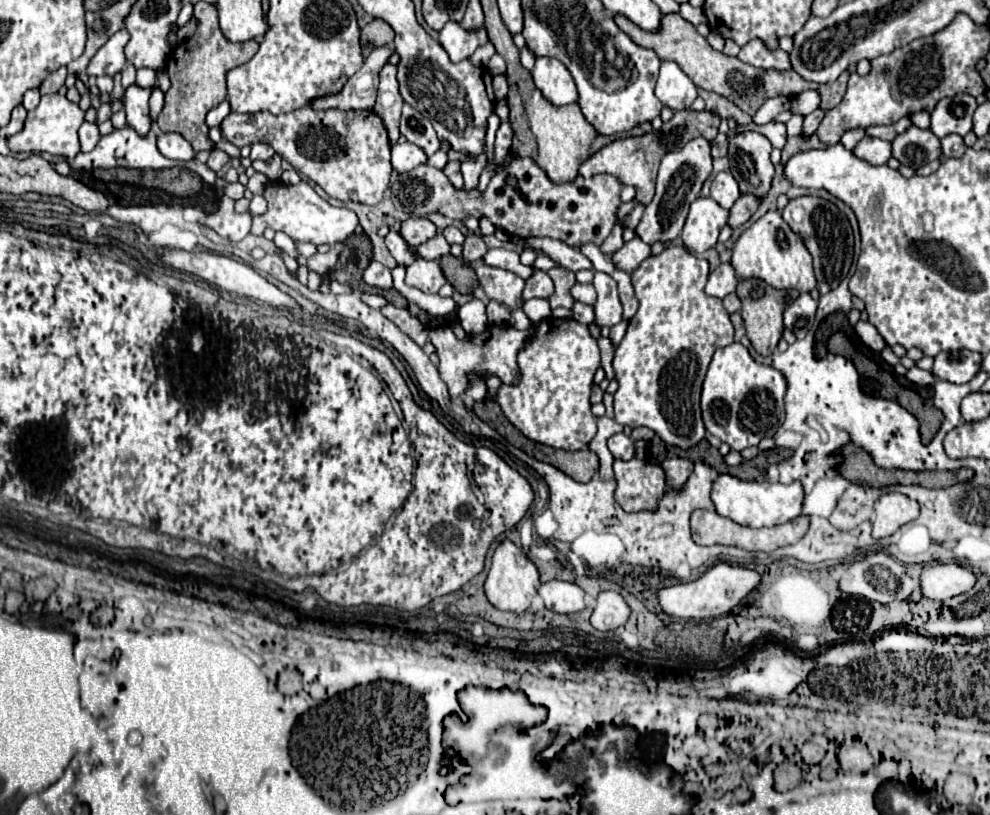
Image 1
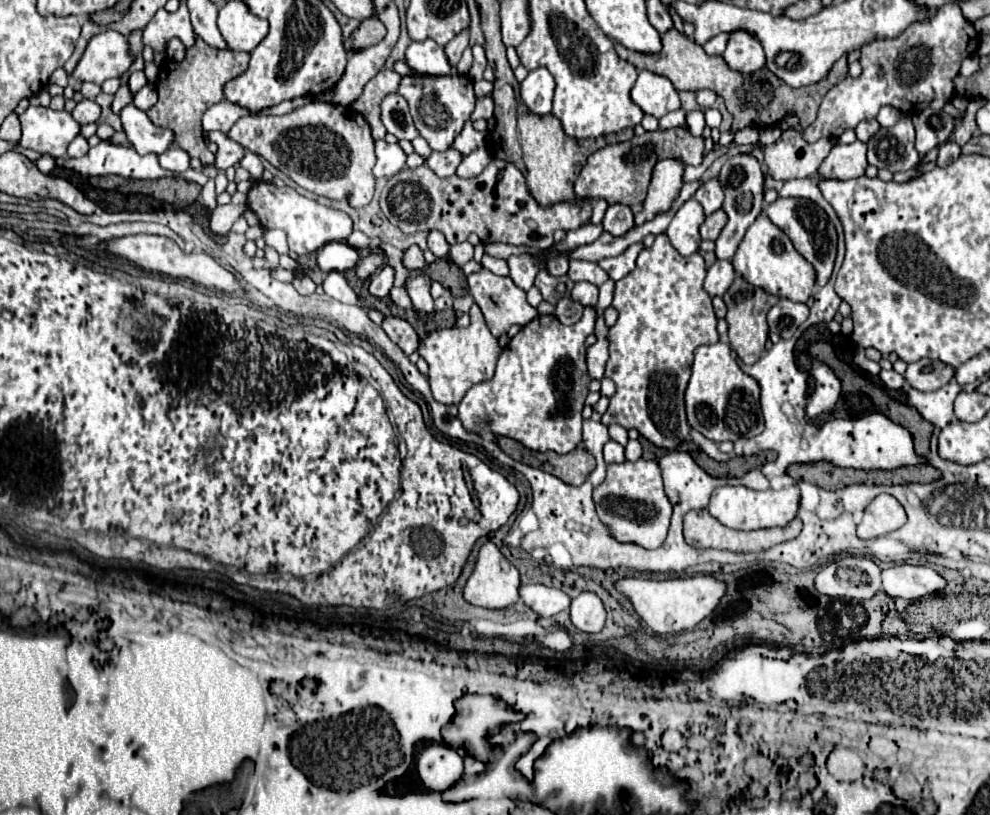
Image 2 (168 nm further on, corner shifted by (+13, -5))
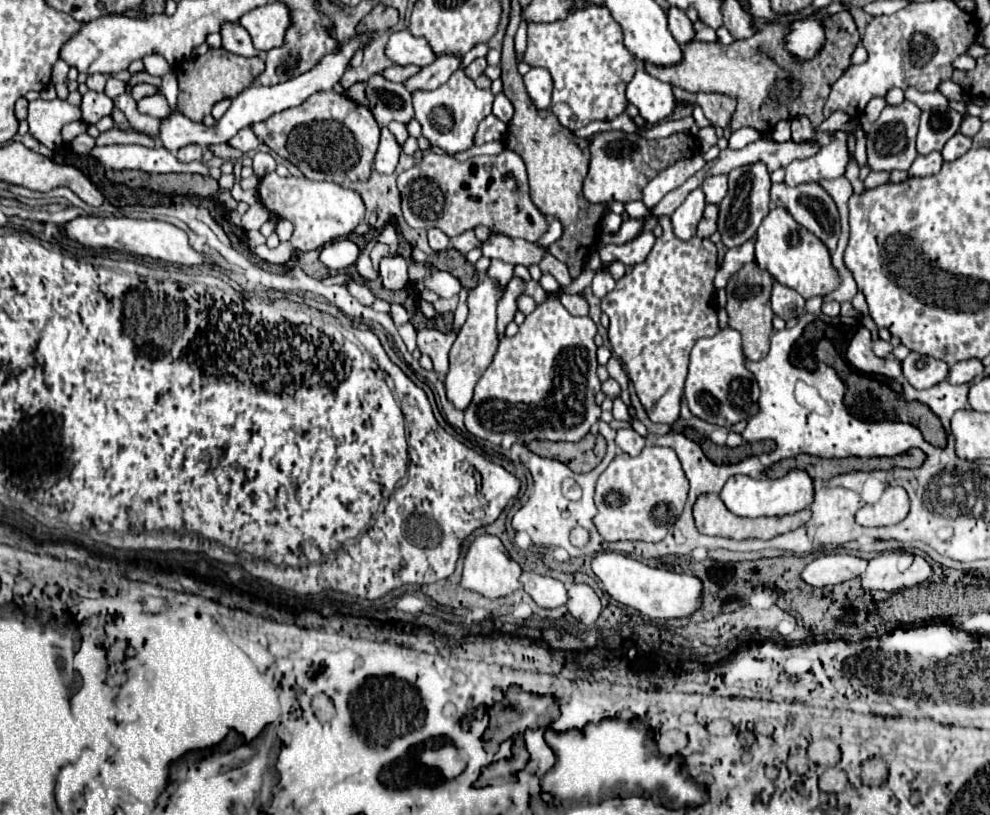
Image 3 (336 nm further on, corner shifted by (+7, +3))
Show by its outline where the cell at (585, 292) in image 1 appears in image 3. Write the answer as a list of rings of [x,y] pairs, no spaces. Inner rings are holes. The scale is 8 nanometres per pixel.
[[[597,271],[595,277],[593,277],[591,287],[593,287],[593,293],[601,299],[601,297],[605,297],[605,295],[615,287],[615,279],[613,279],[613,275],[607,273],[607,271]]]

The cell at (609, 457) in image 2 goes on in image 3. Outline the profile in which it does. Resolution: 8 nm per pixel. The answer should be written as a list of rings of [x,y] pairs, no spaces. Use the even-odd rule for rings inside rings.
[[[619,429],[615,441],[617,447],[629,455],[639,455],[645,447],[645,437],[641,437],[635,429]]]

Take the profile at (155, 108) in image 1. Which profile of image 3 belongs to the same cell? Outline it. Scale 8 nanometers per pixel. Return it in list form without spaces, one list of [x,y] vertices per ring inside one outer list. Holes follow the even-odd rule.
[[[157,93],[157,95],[151,95],[151,97],[141,99],[137,103],[137,109],[143,115],[151,115],[151,117],[159,117],[159,119],[169,119],[171,113],[173,113],[163,93]]]

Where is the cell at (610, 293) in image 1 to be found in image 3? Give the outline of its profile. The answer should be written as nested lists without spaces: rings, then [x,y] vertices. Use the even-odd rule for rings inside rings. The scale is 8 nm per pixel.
[[[547,299],[543,303],[537,305],[537,309],[529,315],[525,315],[525,321],[519,325],[519,333],[515,337],[503,337],[499,341],[499,347],[493,355],[493,361],[491,365],[487,367],[487,371],[483,373],[483,377],[479,379],[477,387],[475,387],[475,397],[473,397],[473,403],[465,409],[465,427],[469,433],[473,433],[475,437],[479,439],[485,439],[489,443],[495,443],[495,445],[501,445],[503,449],[509,449],[511,445],[515,443],[529,443],[533,439],[549,439],[549,441],[579,441],[581,437],[585,437],[591,429],[593,423],[597,423],[597,419],[601,417],[601,407],[597,407],[595,403],[595,395],[597,391],[601,389],[601,381],[597,379],[597,357],[595,357],[595,351],[597,351],[597,345],[593,343],[593,337],[597,335],[597,329],[595,329],[595,323],[591,321],[591,317],[573,317],[563,305],[559,299]]]

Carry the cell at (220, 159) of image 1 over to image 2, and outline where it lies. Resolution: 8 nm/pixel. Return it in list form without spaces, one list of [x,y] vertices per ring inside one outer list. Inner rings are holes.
[[[213,131],[213,137],[210,132],[207,134],[207,137],[210,142],[219,145],[219,151],[215,153],[215,163],[203,165],[203,169],[205,169],[205,167],[217,167],[217,169],[225,171],[227,167],[231,167],[231,165],[235,165],[237,161],[241,161],[245,149],[243,149],[241,145],[237,145],[235,141],[231,141],[225,133]]]

